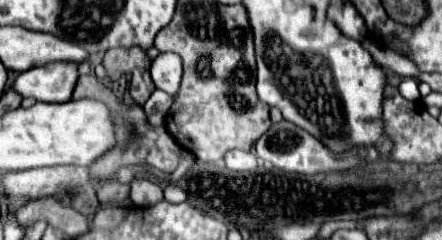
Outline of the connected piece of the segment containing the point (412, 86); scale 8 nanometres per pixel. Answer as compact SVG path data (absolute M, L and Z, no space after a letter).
M404 78L404 80L400 82L398 90L400 90L400 94L402 94L402 96L404 96L406 100L412 100L412 102L420 100L420 92L418 92L418 82L416 82L414 78Z

